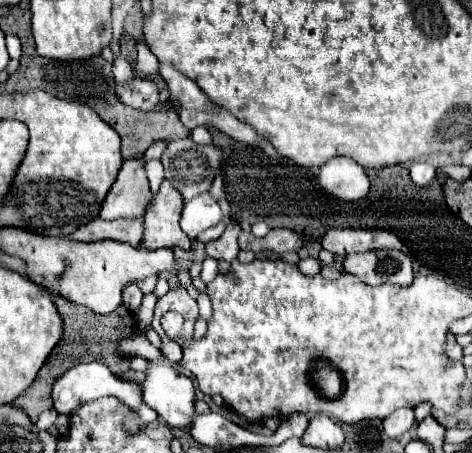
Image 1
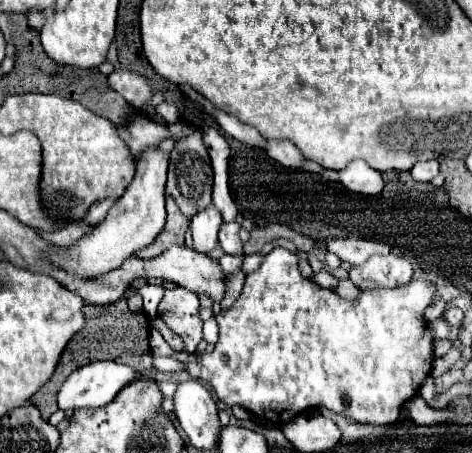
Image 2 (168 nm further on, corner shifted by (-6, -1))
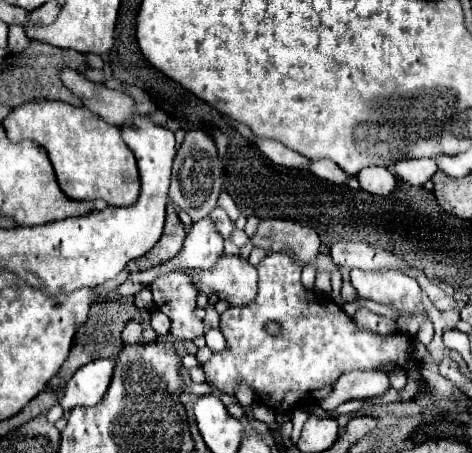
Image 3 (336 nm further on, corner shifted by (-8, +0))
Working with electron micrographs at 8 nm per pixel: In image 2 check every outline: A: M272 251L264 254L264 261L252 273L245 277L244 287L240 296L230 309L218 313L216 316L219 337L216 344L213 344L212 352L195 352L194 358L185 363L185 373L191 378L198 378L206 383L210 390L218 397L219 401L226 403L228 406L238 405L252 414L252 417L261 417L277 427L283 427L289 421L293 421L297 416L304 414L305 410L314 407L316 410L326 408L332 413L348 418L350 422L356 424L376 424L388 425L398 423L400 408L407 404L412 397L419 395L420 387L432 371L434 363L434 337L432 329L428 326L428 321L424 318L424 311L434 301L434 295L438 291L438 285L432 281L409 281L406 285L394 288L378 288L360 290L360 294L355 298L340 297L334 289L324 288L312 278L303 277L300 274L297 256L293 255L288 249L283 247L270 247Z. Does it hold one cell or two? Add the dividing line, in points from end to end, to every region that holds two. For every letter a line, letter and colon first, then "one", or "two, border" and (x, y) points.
A: one

